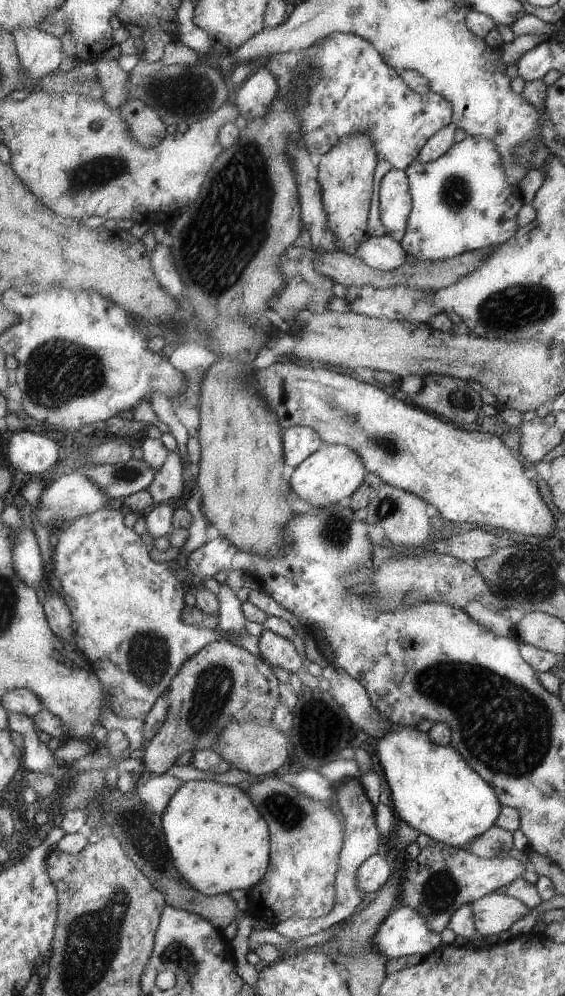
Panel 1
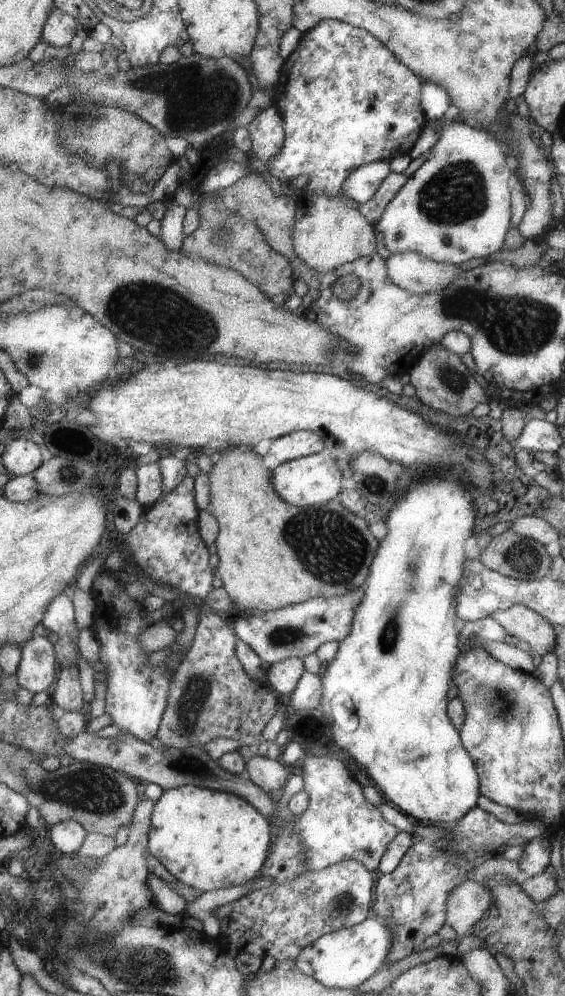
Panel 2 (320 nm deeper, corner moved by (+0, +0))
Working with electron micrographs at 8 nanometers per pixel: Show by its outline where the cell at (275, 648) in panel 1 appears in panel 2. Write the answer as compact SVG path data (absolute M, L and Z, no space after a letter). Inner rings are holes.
M291 657L270 666L267 671L270 685L283 697L293 692L305 674L302 658Z

